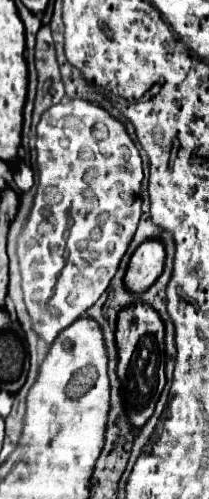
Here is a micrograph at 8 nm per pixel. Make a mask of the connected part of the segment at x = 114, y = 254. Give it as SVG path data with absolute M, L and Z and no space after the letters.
M62 100L60 104L48 108L38 124L38 140L36 140L36 150L38 150L38 190L34 196L34 204L32 210L26 218L26 224L18 236L18 264L20 264L20 274L22 274L22 290L24 290L24 302L26 308L30 312L32 318L32 328L36 330L36 334L46 342L52 344L56 340L56 336L68 328L74 320L78 320L92 304L96 304L96 300L104 294L104 290L108 288L110 280L116 274L116 268L124 256L124 252L128 250L130 240L134 238L138 220L140 220L140 184L142 184L142 160L140 154L134 146L134 142L130 140L126 128L112 118L106 110L102 110L100 106L88 102L88 100Z

